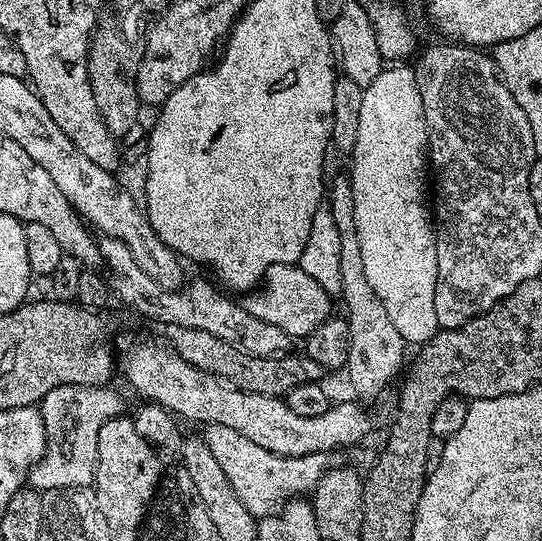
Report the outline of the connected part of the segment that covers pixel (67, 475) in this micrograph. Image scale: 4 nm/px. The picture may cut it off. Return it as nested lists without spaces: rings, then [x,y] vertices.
[[[69,384],[56,386],[56,390],[44,394],[40,411],[46,431],[46,449],[29,470],[29,487],[51,492],[54,488],[89,488],[93,485],[100,426],[124,412],[121,394],[112,389],[110,386],[93,388],[87,384]]]

